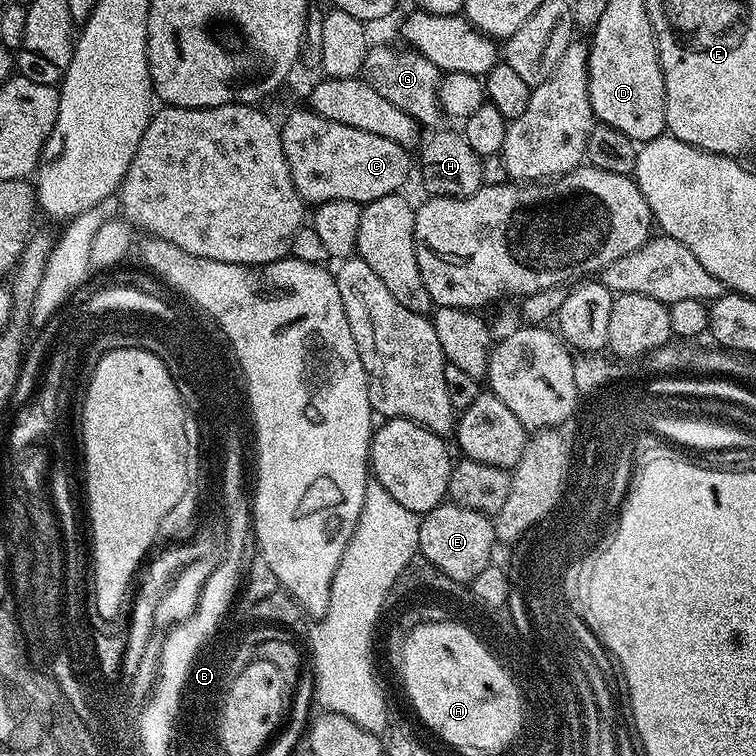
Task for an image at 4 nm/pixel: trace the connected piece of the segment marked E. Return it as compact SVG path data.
M445 502L421 517L418 550L453 583L470 584L489 564L494 528L489 515Z

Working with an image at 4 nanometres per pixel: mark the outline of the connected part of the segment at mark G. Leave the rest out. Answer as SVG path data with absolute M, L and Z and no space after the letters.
M369 47L365 58L362 76L368 81L386 102L394 102L398 110L410 114L421 126L436 124L442 119L442 105L440 103L440 85L442 73L434 66L434 62L427 60L422 53L411 47L404 48L376 48Z

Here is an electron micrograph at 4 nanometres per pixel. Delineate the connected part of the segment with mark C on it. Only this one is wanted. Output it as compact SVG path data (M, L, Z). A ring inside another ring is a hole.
M311 110L305 112L292 112L280 124L280 137L282 138L282 150L286 154L286 162L290 166L290 178L294 182L294 186L298 190L298 194L304 200L305 205L315 206L325 204L331 200L345 200L346 202L354 202L361 206L374 202L378 198L386 198L387 196L399 193L400 188L408 180L408 171L413 171L414 160L410 155L409 149L404 148L398 142L392 142L390 138L384 138L382 134L370 134L370 130L358 130L354 126L342 126L342 122L330 122L326 118L322 118L318 113Z

